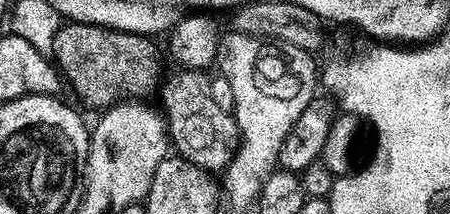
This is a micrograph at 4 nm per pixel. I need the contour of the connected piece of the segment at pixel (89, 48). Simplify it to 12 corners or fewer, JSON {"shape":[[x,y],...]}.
{"shape":[[67,21],[50,54],[90,106],[159,81],[144,34]]}

